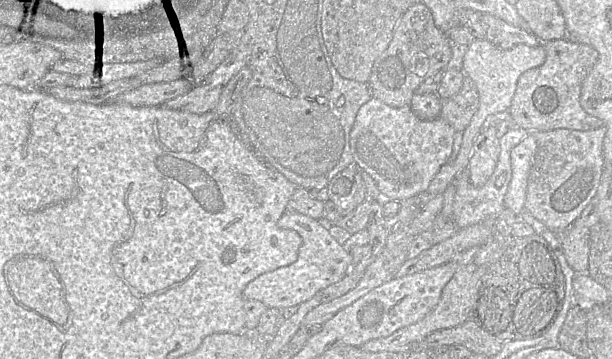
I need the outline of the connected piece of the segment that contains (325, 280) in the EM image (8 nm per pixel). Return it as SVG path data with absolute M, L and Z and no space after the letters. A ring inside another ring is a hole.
M286 210L278 220L278 226L295 230L301 236L298 257L294 263L265 272L249 282L243 291L245 300L258 300L268 308L278 309L300 305L318 291L341 280L352 267L350 251L345 250L318 219Z

